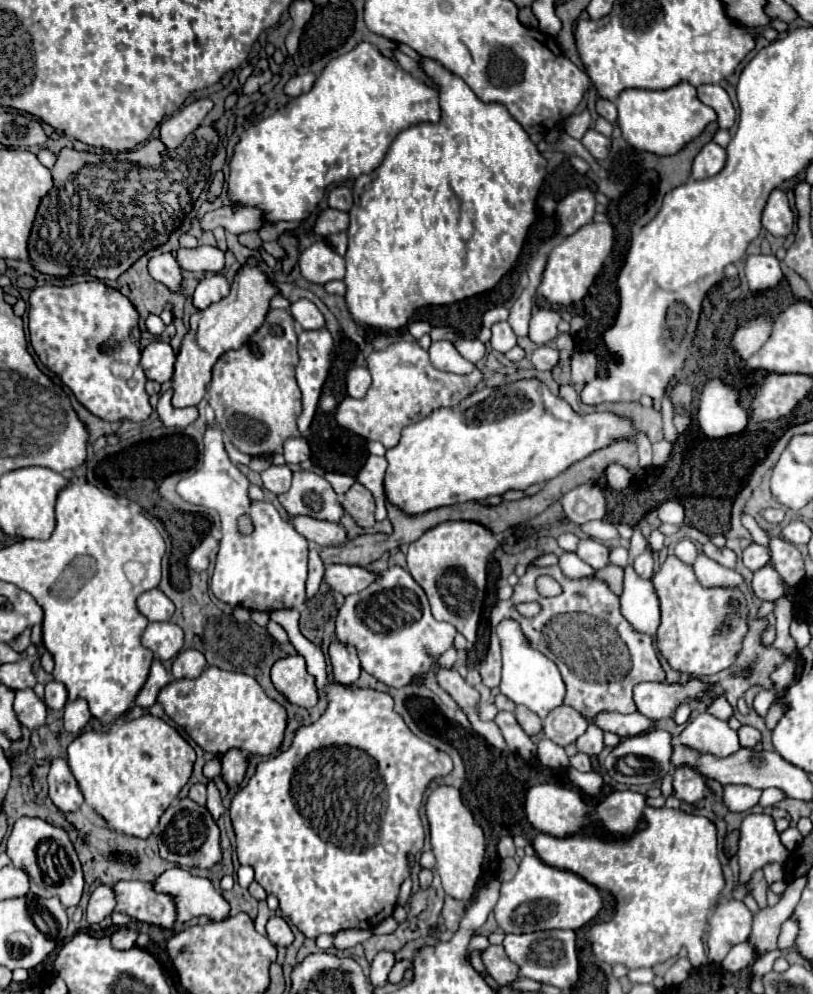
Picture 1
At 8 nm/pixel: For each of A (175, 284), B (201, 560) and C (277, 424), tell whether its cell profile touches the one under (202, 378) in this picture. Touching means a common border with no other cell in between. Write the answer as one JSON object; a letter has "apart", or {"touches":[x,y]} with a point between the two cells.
{"A":"apart","B":"apart","C":{"touches":[234,349]}}

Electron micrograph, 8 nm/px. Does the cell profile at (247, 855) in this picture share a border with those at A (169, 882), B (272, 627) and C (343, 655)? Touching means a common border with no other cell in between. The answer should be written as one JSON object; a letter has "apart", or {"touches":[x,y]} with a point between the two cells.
{"A":"apart","B":{"touches":[281,627]},"C":{"touches":[343,684]}}

